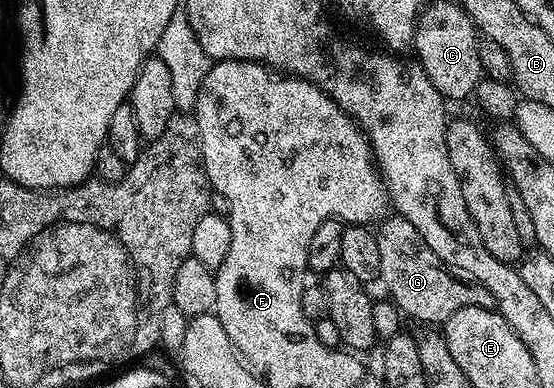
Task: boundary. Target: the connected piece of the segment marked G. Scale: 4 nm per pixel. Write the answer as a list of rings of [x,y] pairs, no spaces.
[[[395,215],[384,220],[379,227],[380,229],[377,229],[377,248],[381,254],[379,281],[391,292],[388,293],[390,300],[395,302],[404,318],[411,320],[412,317],[415,321],[427,321],[423,323],[435,327],[449,320],[457,311],[461,311],[461,307],[495,309],[493,295],[489,295],[485,286],[472,283],[448,269],[437,259],[437,255],[433,255],[429,243],[421,239],[417,227],[413,227],[409,219]]]

